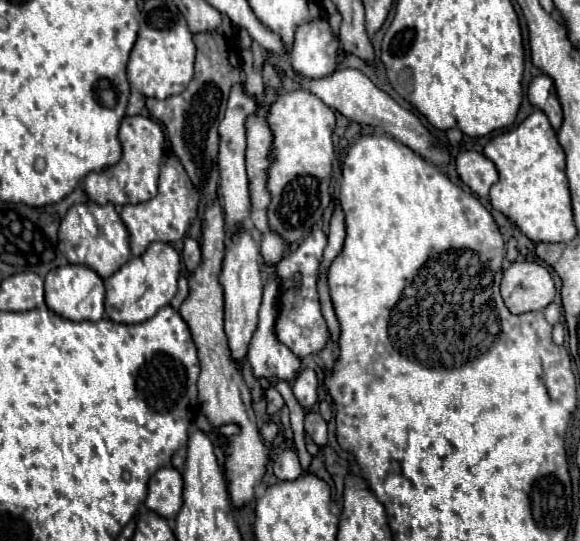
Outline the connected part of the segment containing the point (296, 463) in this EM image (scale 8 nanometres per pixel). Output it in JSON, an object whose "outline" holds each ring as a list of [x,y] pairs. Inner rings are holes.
{"outline":[[[284,450],[282,454],[276,456],[274,460],[274,476],[278,480],[294,480],[298,478],[298,474],[302,474],[302,466],[300,466],[300,460],[296,456],[296,452],[292,450]]]}

